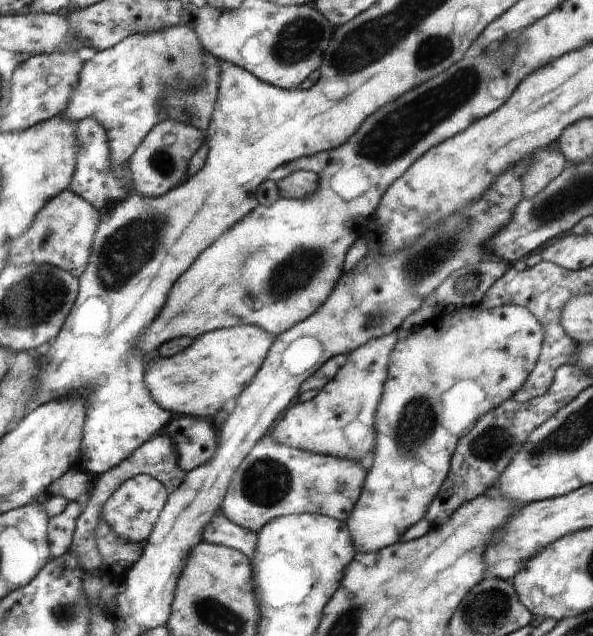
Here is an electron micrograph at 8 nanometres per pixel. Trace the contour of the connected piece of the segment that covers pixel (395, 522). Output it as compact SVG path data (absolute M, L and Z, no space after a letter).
M479 305L442 308L414 334L397 340L390 353L389 378L384 396L376 410L376 448L365 478L360 500L346 522L353 533L356 551L378 552L404 540L404 534L425 518L434 497L444 484L451 458L460 438L473 429L477 421L508 401L528 380L540 360L545 342L542 323L526 307L500 305L482 310Z

